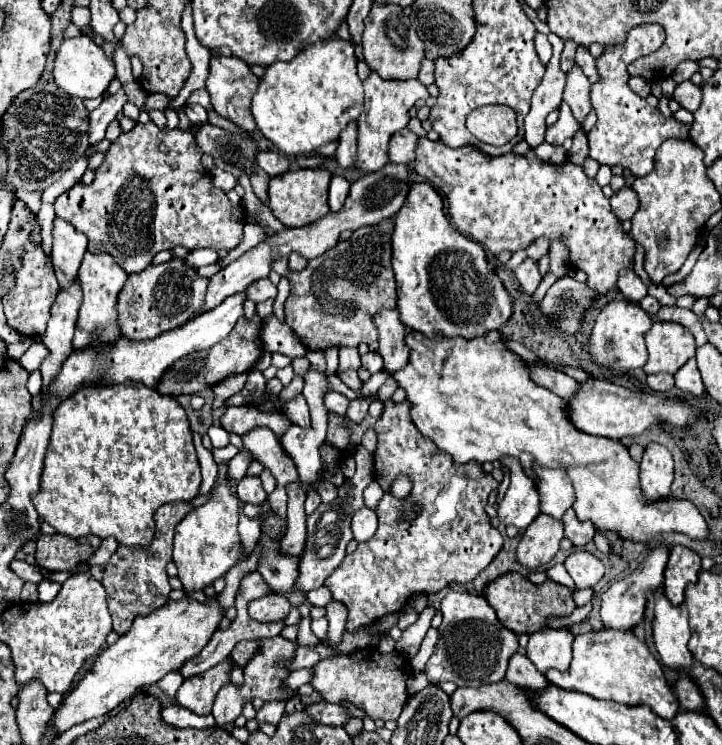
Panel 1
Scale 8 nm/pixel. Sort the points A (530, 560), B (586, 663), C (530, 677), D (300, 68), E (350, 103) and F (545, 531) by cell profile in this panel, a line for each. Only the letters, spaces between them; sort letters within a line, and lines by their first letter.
A F
B
C
D E

